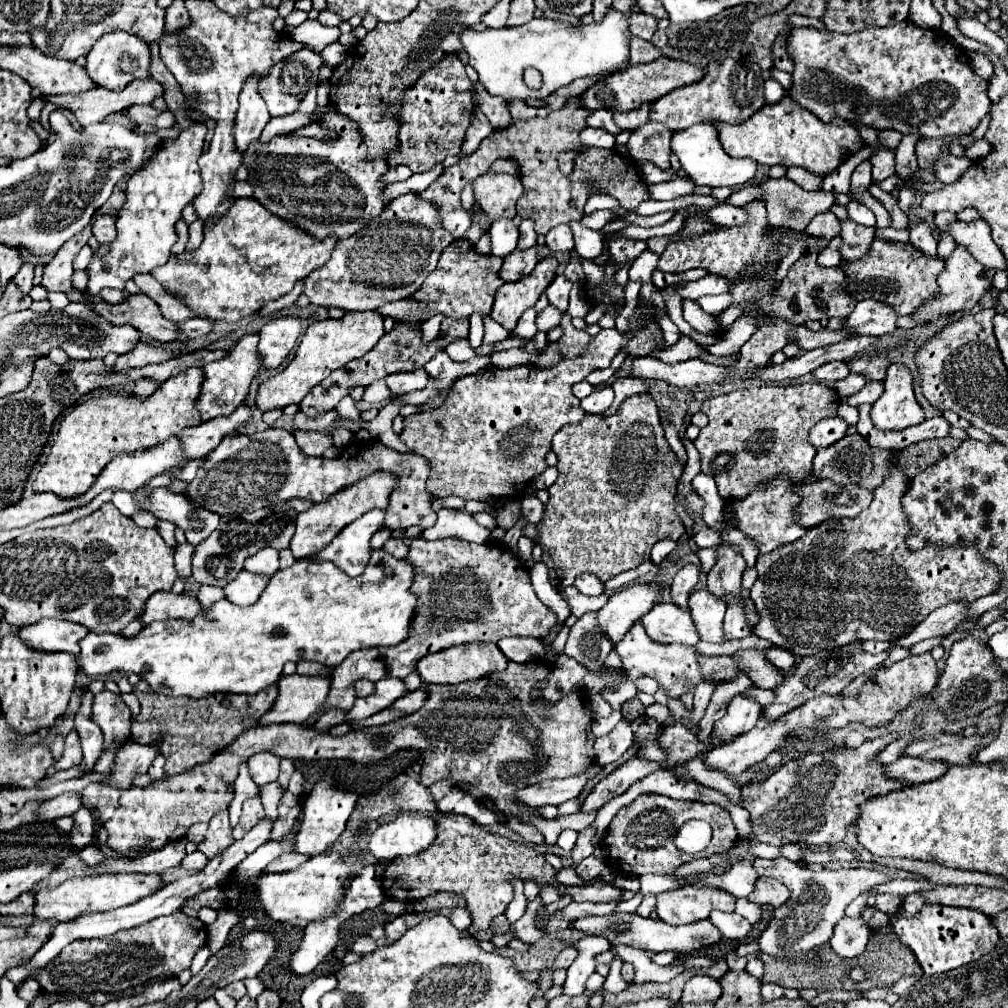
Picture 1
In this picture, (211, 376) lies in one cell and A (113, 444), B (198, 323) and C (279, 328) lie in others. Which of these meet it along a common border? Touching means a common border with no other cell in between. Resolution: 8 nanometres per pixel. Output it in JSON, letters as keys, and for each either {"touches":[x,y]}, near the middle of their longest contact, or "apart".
{"A":{"touches":[198,395]},"B":"apart","C":{"touches":[258,355]}}

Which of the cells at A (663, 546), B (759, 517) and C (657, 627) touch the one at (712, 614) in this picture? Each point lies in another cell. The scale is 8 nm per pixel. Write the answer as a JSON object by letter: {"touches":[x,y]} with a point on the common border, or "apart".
{"A":"apart","B":"apart","C":{"touches":[693,624]}}

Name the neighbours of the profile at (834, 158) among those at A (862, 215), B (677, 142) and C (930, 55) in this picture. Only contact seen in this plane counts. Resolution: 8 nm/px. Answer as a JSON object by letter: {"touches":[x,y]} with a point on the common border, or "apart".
{"A":"apart","B":{"touches":[727,153]},"C":{"touches":[813,113]}}

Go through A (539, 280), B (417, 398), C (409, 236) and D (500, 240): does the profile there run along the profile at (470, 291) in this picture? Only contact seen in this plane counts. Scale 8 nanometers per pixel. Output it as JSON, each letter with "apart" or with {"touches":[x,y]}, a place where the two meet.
{"A":{"touches":[494,297]},"B":"apart","C":{"touches":[434,269]},"D":{"touches":[495,255]}}

